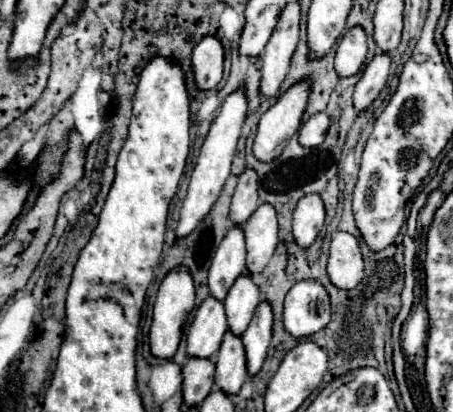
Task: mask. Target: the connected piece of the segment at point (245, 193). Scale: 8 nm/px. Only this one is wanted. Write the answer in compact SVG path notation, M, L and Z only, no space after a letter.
M245 170L239 178L239 184L235 188L231 208L229 208L229 218L235 226L243 226L253 210L257 210L259 198L257 198L257 174L253 170Z

